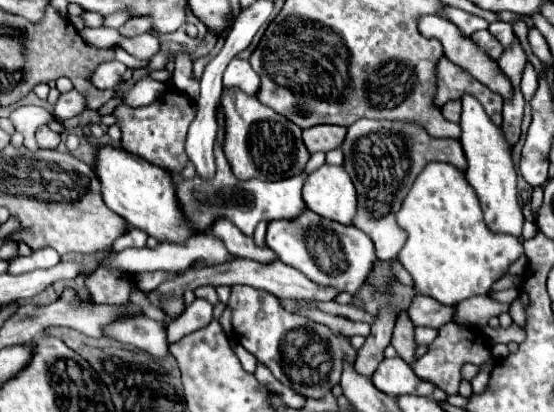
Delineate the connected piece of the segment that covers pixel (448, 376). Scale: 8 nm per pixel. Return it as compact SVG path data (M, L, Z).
M450 322L450 324L446 324L446 326L440 330L438 338L428 346L428 352L426 352L422 358L415 361L412 364L412 368L419 378L432 382L436 388L444 390L446 394L458 394L460 368L462 368L466 362L480 366L482 362L488 360L488 356L490 356L490 344L488 344L488 340L484 340L484 344L482 344L476 328L468 328L468 330L466 330L466 328L462 328L460 324Z

